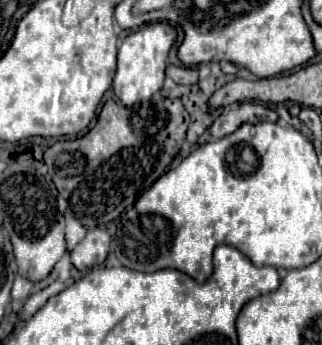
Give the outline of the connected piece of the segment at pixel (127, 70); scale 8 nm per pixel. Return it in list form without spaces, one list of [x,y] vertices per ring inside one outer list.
[[[153,22],[139,28],[137,32],[131,32],[121,42],[117,54],[117,74],[113,78],[113,90],[125,106],[133,106],[135,102],[147,100],[163,88],[165,68],[169,64],[167,56],[175,40],[177,40],[177,30],[169,22]]]

